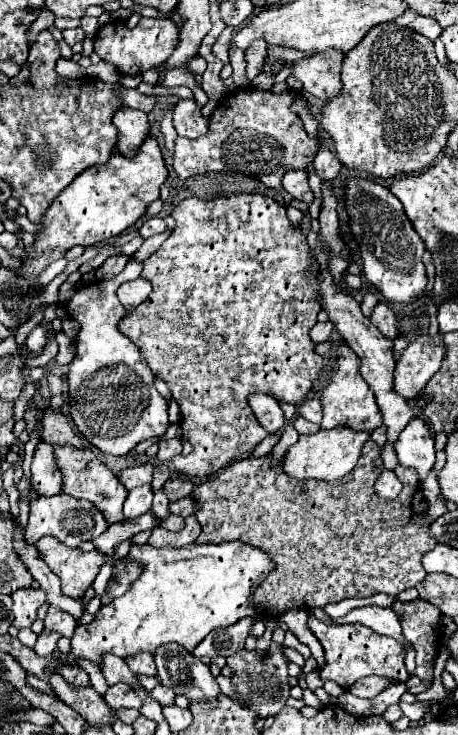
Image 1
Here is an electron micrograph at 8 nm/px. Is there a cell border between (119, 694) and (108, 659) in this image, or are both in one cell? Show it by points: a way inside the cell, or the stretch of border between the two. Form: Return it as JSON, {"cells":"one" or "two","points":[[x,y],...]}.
{"cells":"two","points":[[109,686],[118,684],[120,681],[124,683],[129,683],[134,687],[136,693],[140,695],[142,701],[144,701]]}

